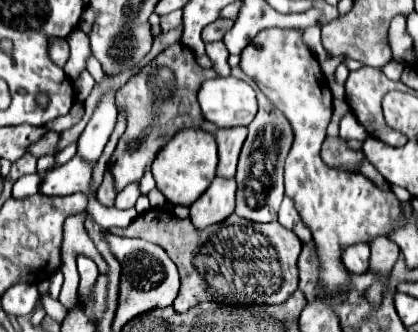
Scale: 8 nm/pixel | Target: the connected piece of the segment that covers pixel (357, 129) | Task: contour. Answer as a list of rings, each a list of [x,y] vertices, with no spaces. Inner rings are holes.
[[[350,112],[342,118],[340,122],[340,136],[344,140],[366,140],[368,138],[368,132],[366,128],[356,120],[356,116]]]

